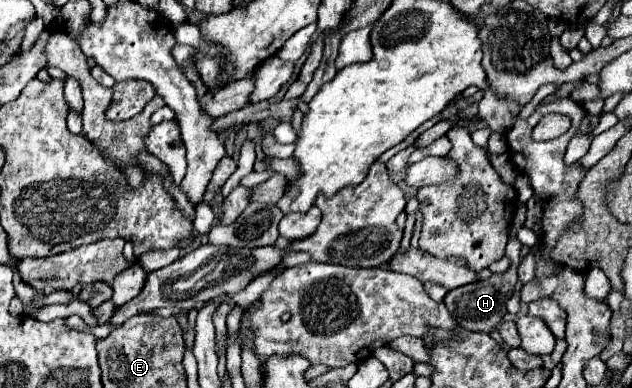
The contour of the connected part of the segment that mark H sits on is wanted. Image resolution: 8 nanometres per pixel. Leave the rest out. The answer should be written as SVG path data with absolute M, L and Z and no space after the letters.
M511 235L505 249L505 256L510 258L510 269L502 275L490 275L484 281L474 281L462 287L456 287L452 291L448 291L444 305L450 313L454 313L454 319L458 319L458 325L466 331L484 331L484 333L492 333L498 323L502 323L504 315L506 315L506 301L512 297L514 285L518 281L518 263L520 263L520 243L518 243L517 235Z

